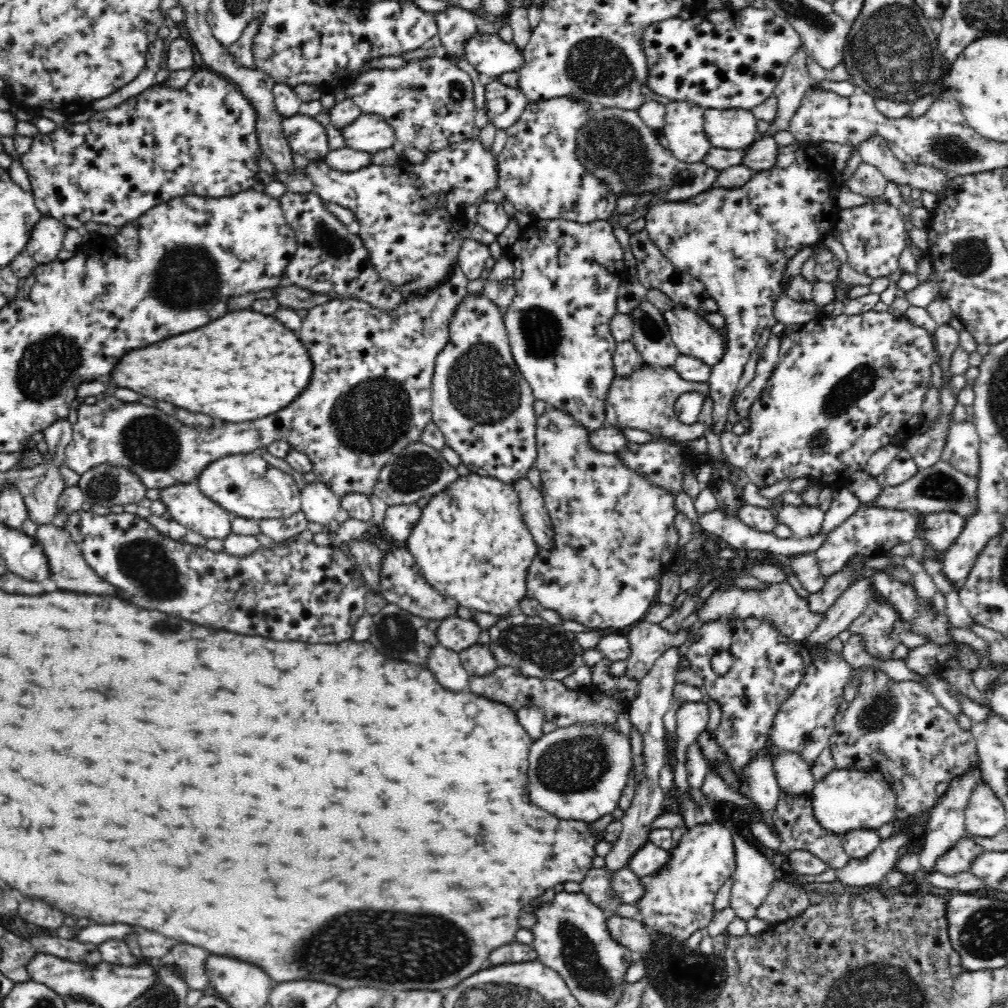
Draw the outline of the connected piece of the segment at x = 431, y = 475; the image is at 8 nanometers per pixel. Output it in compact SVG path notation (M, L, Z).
M420 440L406 446L401 454L394 456L382 468L378 483L373 488L373 494L386 502L388 506L409 505L420 500L420 498L428 499L434 494L446 490L446 487L458 478L457 470L444 460L441 451L432 446L424 445Z

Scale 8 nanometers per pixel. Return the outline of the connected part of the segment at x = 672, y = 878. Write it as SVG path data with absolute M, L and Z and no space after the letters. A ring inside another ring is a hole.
M717 809L714 822L699 822L698 825L685 830L678 846L670 849L670 858L666 866L658 870L658 874L640 877L646 892L634 903L639 909L639 920L650 931L660 932L685 944L694 932L707 928L710 924L714 915L715 896L736 868L732 831L730 827L726 827L719 813Z

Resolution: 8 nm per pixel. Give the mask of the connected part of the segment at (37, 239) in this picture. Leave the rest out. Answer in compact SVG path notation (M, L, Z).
M42 216L40 222L34 225L25 252L39 264L48 264L58 258L63 249L67 226L57 218Z

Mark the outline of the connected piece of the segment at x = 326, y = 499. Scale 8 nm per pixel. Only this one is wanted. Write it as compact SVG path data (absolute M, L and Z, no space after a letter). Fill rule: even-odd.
M322 482L307 484L301 490L301 510L309 522L328 526L330 521L335 520L340 507L340 498Z

